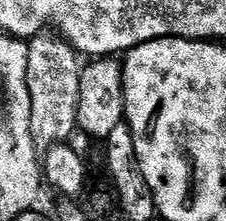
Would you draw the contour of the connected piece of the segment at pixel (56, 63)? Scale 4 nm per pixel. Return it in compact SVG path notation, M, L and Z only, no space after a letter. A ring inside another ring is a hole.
M54 34L35 36L29 41L28 94L32 98L32 136L39 149L65 144L78 128L80 78L84 67L80 53Z

